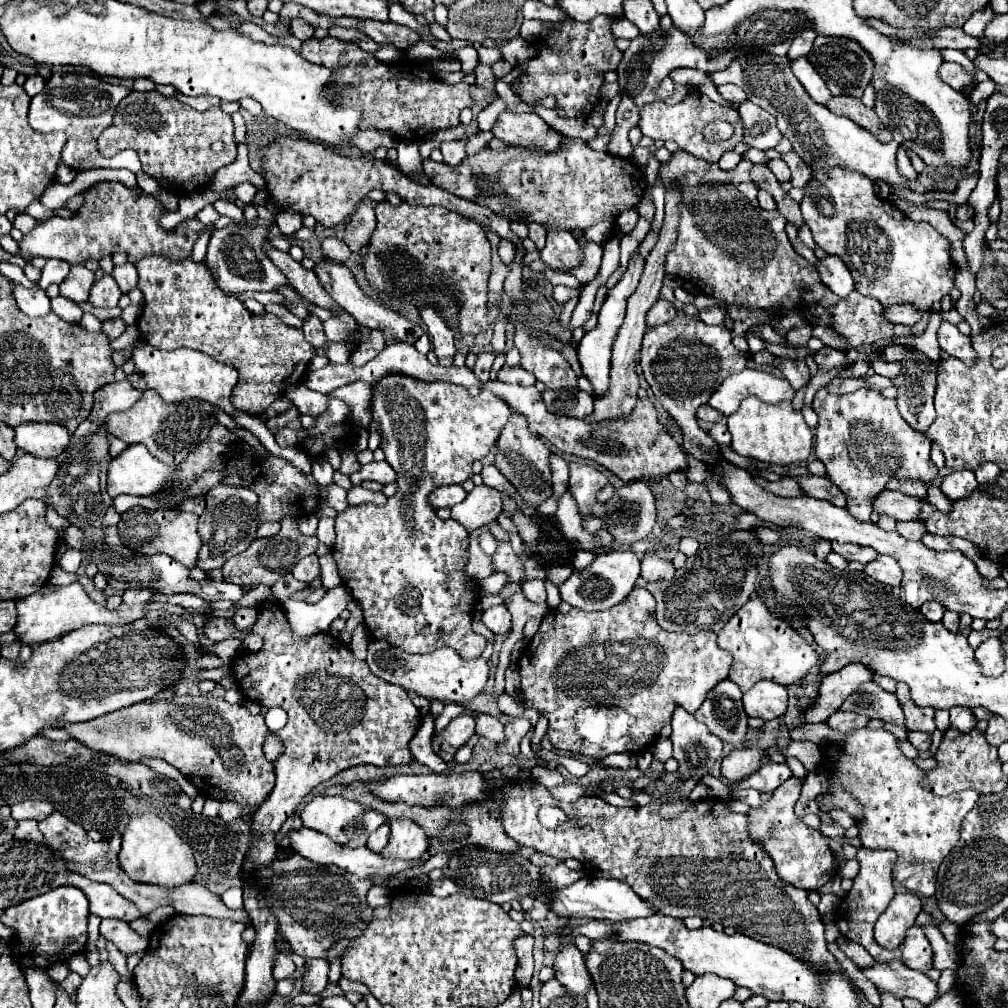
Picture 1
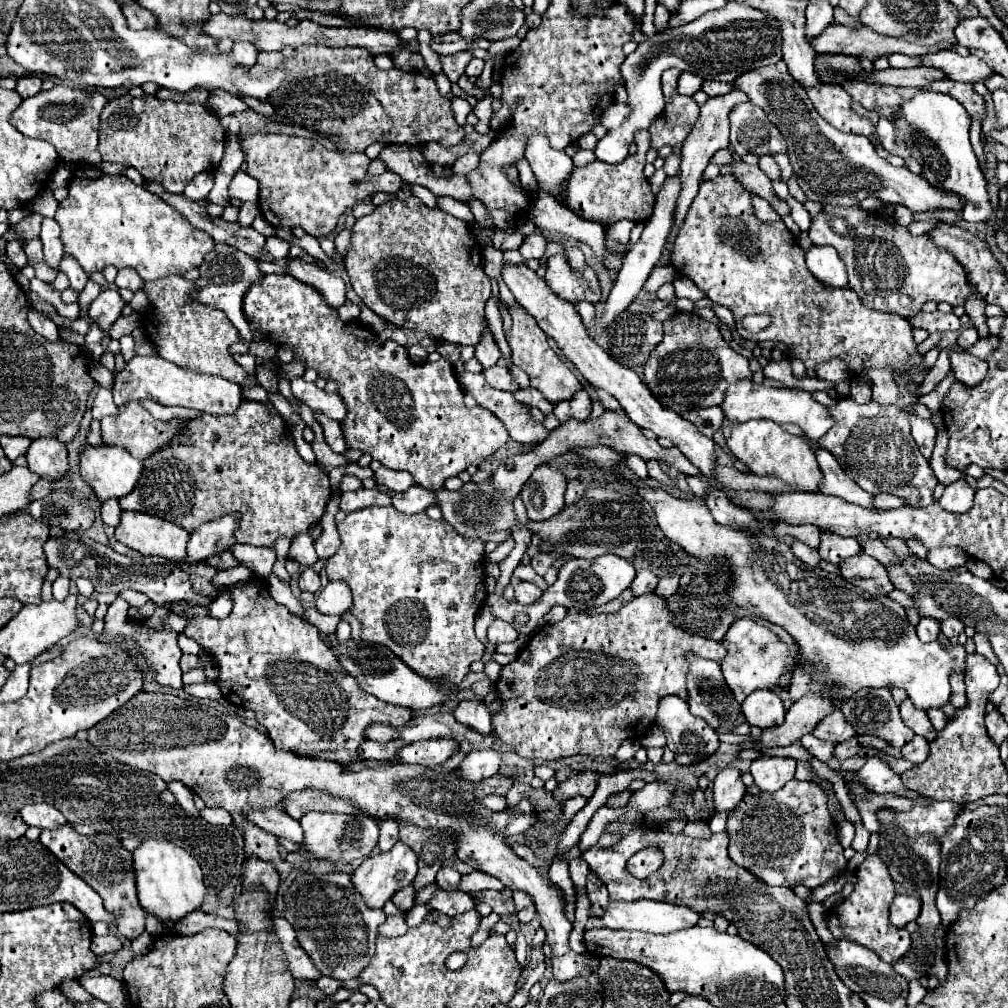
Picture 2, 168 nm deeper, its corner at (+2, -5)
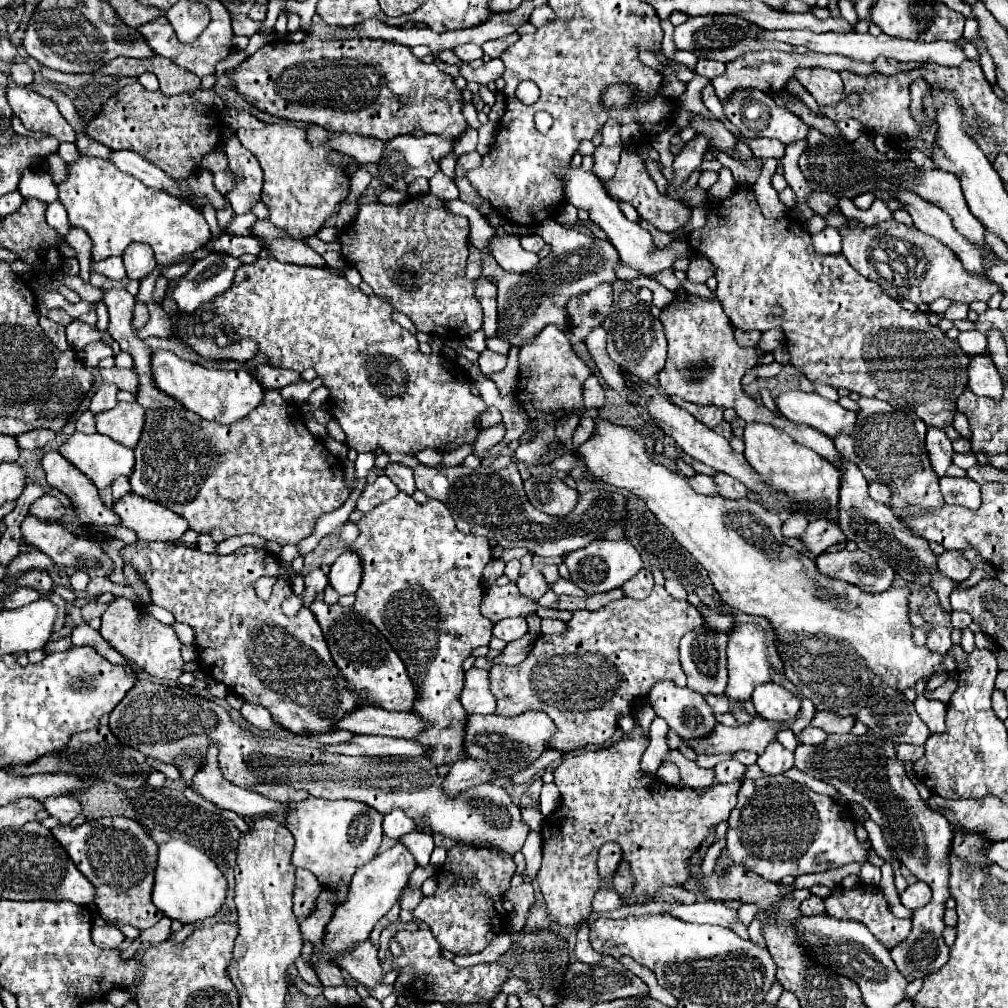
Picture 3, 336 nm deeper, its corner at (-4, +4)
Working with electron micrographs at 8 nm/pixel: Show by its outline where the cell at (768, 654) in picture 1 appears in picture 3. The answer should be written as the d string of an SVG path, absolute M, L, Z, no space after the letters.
M755 624L735 626L735 632L729 634L729 646L727 646L727 672L729 672L729 682L725 688L727 698L749 700L757 684L769 682L769 660L765 650L767 646L765 646L763 630L759 626Z

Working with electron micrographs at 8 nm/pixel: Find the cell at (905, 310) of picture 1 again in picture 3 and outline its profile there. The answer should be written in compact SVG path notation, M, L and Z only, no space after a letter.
M951 304L949 308L947 308L947 312L943 314L943 318L947 318L947 320L951 320L951 322L955 322L955 320L963 320L963 318L967 318L967 312L969 312L969 304Z

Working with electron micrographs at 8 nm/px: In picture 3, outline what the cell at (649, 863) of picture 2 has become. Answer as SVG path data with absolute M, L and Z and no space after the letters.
M635 724L633 734L625 734L617 744L603 750L573 752L553 770L561 804L543 820L543 864L537 874L553 922L563 926L579 924L593 912L591 902L597 890L603 884L613 888L613 876L603 882L597 870L599 850L605 842L619 844L621 862L629 862L633 870L633 894L621 898L621 902L637 904L655 896L661 888L683 886L691 878L689 862L693 854L709 830L725 822L735 808L739 780L715 784L703 794L695 794L687 786L669 786L659 776L641 770L645 744L649 744L649 736Z

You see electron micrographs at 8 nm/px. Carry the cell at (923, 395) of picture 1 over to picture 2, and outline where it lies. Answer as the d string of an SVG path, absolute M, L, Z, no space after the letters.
M909 415L909 425L911 425L911 435L919 447L919 451L929 459L935 443L935 427L929 419L919 419L917 415Z

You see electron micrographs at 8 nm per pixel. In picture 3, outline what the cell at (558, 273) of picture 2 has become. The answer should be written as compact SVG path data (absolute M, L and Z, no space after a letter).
M601 284L595 290L581 294L577 298L573 298L573 302L567 304L567 312L571 316L573 328L579 330L575 334L577 340L585 340L587 334L583 334L583 332L591 332L603 324L603 320L609 314L611 302L613 302L611 286Z

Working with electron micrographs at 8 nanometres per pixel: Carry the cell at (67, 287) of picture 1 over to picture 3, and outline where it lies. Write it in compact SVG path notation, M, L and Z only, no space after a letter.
M71 226L69 234L65 236L65 242L77 252L77 260L81 264L81 278L87 282L89 280L89 264L91 264L91 238L85 234L85 230Z

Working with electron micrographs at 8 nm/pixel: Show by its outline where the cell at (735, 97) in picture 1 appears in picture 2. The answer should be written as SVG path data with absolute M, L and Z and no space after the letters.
M705 81L701 87L709 97L719 97L719 95L727 95L727 91L733 89L731 83L719 83L719 81Z

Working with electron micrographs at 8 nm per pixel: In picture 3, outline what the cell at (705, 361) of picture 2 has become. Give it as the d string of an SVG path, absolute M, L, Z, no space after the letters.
M679 294L671 304L667 304L661 310L659 316L665 336L667 336L667 364L659 372L659 384L667 396L681 396L687 402L693 404L713 404L721 408L733 408L737 416L745 422L765 422L771 424L783 432L787 432L795 442L815 450L819 456L827 458L831 464L835 464L839 470L841 456L835 450L833 440L829 440L825 434L787 420L785 416L767 410L765 406L755 404L755 400L743 392L741 378L749 368L753 368L759 360L755 348L741 348L733 338L733 326L729 318L725 316L721 304L713 296L713 300L705 300L701 296L693 294Z

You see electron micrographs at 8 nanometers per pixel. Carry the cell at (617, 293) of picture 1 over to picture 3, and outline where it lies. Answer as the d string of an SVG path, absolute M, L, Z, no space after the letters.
M697 134L693 140L685 142L683 144L683 150L675 156L675 162L673 162L675 178L669 184L681 186L689 178L689 174L699 168L701 160L703 160L703 154L707 150L709 150L709 140L707 138L701 138L701 134Z

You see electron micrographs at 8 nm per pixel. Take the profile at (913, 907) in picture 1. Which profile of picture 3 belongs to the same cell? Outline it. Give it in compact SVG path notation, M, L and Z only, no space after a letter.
M915 882L911 886L907 886L907 890L901 894L901 904L909 910L917 910L929 904L931 898L931 890L925 882Z

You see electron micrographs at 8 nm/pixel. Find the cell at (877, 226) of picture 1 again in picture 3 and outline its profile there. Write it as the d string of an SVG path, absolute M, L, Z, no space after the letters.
M889 220L875 228L865 228L861 222L847 222L839 232L843 236L843 254L849 264L861 276L877 282L895 300L931 304L937 298L949 298L953 302L971 304L973 300L987 302L997 292L993 282L985 282L985 278L969 274L951 248L933 236L921 234L915 226Z

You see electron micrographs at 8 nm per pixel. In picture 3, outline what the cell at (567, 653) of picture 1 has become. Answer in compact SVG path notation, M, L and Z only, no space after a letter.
M655 586L649 598L633 600L621 598L597 612L577 610L567 622L567 632L561 636L541 634L531 654L519 666L493 666L489 670L489 688L497 700L497 716L517 716L527 710L547 712L555 722L557 732L551 738L549 748L571 752L587 744L607 742L615 728L617 716L629 714L635 700L643 700L651 686L659 680L671 680L675 684L685 684L685 674L679 662L679 640L687 630L699 628L703 624L701 614L689 602L679 602L663 586Z

